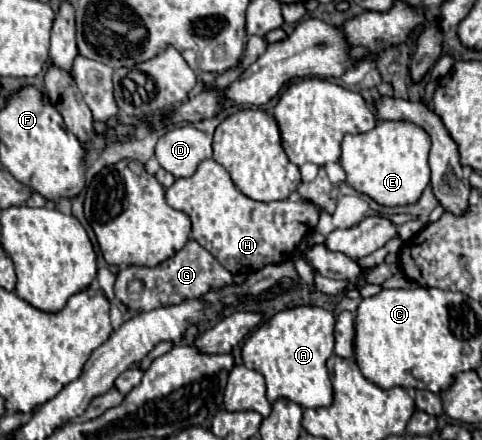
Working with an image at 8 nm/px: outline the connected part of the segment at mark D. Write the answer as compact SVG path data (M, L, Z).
M176 126L170 128L156 144L156 158L164 170L174 178L188 178L196 172L198 164L212 156L212 138L194 126Z

